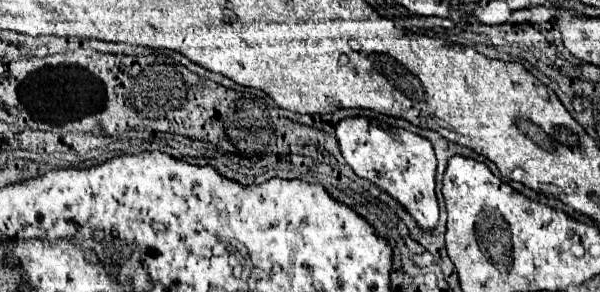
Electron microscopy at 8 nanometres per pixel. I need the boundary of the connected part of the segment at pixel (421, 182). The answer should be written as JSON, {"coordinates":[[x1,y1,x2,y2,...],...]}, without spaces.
{"coordinates":[[364,116,340,120,336,124,336,138,342,156,360,178,366,178,392,194,424,230,430,230,438,224,438,202,434,194,436,156,428,138,404,128,384,128]]}

